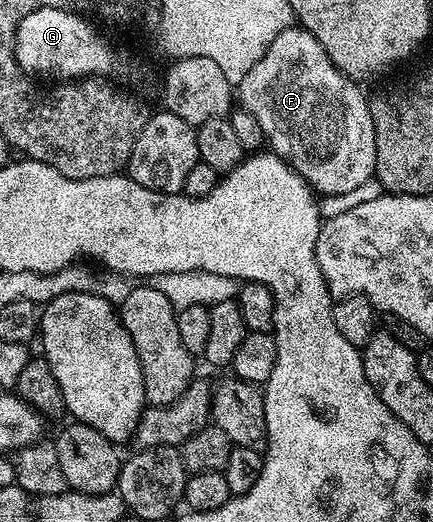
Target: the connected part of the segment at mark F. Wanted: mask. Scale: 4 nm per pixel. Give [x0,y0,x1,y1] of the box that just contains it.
[239,25,375,195]

